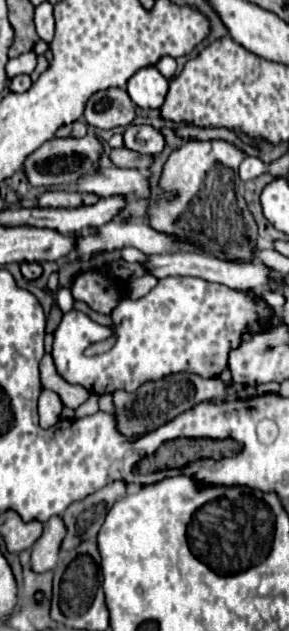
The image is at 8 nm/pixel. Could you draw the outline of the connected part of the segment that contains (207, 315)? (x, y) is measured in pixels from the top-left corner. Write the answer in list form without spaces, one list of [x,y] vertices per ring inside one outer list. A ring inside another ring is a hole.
[[[165,278],[143,298],[131,300],[125,298],[111,314],[113,318],[113,332],[115,332],[115,346],[105,354],[85,356],[85,348],[93,342],[101,342],[109,338],[109,326],[101,326],[89,320],[87,314],[79,310],[71,310],[63,316],[59,328],[55,330],[53,342],[53,360],[57,372],[69,382],[87,388],[93,394],[111,394],[115,390],[133,392],[145,380],[159,380],[165,374],[173,372],[197,372],[199,376],[219,376],[221,370],[227,366],[227,354],[237,340],[241,340],[241,332],[251,332],[267,324],[269,316],[273,314],[271,306],[263,300],[255,300],[253,292],[241,292],[225,288],[223,284],[213,284],[201,278]]]

